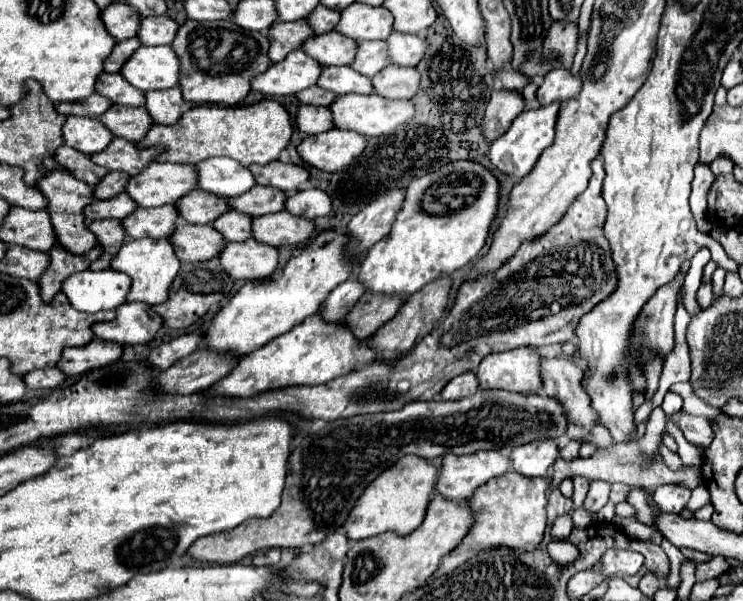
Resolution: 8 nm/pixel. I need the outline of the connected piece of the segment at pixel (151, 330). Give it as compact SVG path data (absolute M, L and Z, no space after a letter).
M125 302L117 306L111 322L97 322L91 326L95 338L117 344L145 344L161 328L161 316L143 302Z

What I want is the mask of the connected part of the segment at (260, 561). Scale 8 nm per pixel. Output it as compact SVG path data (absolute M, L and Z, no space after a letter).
M265 550L265 552L259 552L257 556L253 556L255 566L273 566L279 560L281 560L281 550Z

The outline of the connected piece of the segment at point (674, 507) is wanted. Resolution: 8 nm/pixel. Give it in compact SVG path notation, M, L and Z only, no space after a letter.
M659 486L655 488L655 504L661 512L679 514L691 498L691 490L685 486Z

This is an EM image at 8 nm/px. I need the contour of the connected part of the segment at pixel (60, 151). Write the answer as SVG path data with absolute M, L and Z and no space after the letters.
M61 146L55 152L55 162L65 168L69 174L73 174L75 178L81 178L83 182L87 182L89 186L95 186L105 174L107 170L93 164L89 154L81 154L69 146Z

